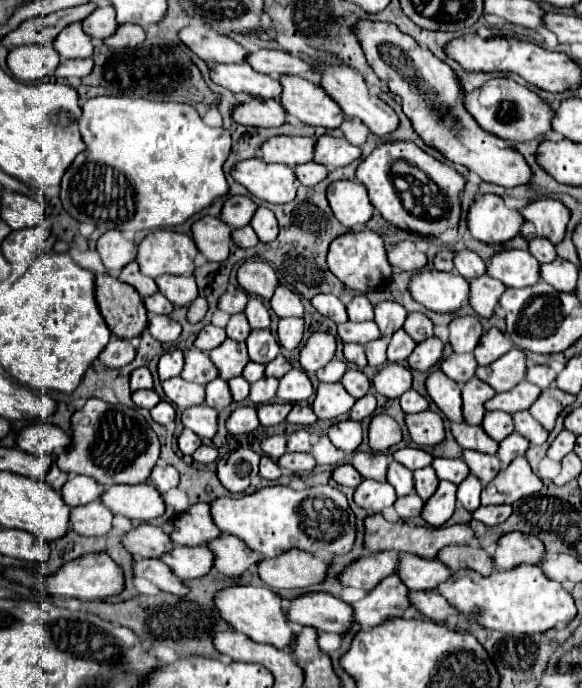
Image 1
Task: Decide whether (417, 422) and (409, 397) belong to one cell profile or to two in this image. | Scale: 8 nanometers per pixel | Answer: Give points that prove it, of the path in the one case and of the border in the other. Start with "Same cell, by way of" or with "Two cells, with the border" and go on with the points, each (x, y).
Two cells, with the border (405, 414), (421, 413), (422, 411), (427, 411), (429, 409)

